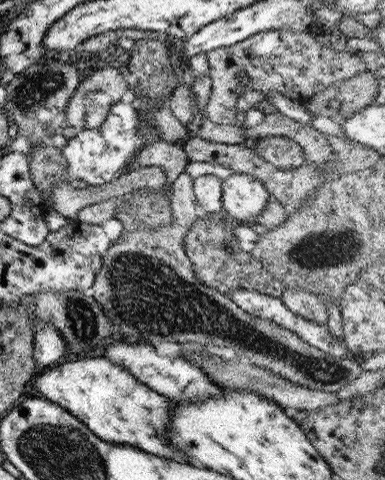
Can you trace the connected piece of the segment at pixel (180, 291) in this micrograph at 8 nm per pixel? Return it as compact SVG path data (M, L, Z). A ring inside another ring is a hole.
M186 172L167 186L174 220L170 227L162 229L160 237L152 239L152 233L147 231L142 239L140 230L122 233L118 242L111 244L103 257L103 264L97 271L90 293L113 327L124 339L150 343L157 348L174 347L178 345L182 331L192 331L198 333L200 341L234 349L234 356L262 367L270 374L276 373L315 390L337 393L352 383L363 372L359 358L332 357L312 347L293 331L269 319L248 315L236 305L233 297L228 299L216 289L204 287L198 281L192 262L186 255L183 238L199 218L192 187L194 179Z

